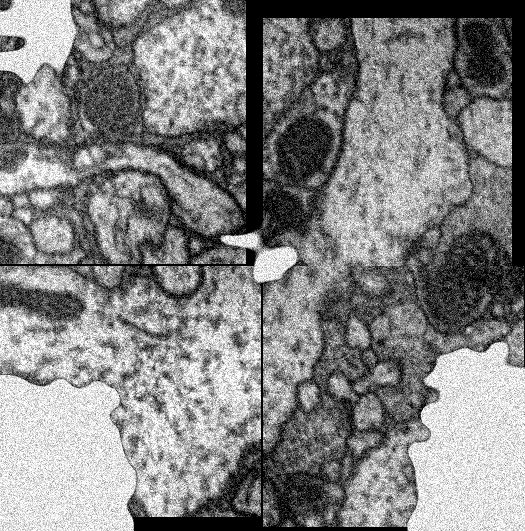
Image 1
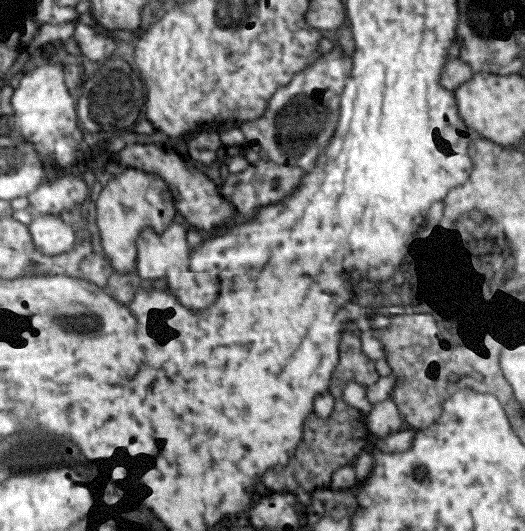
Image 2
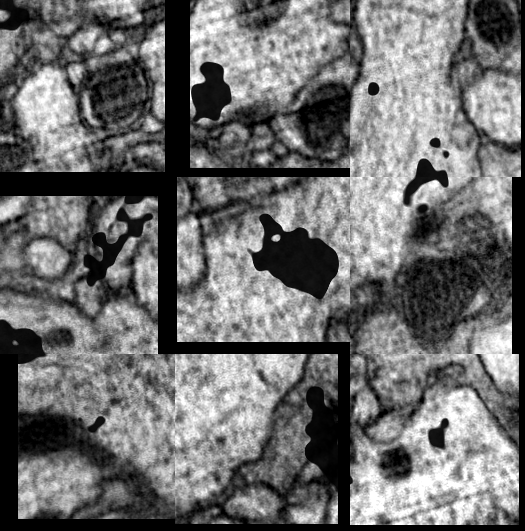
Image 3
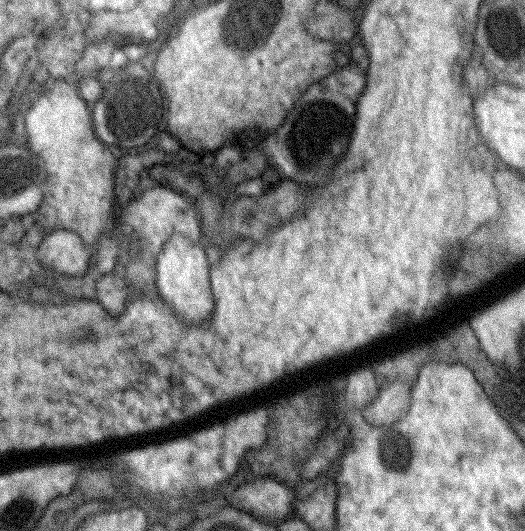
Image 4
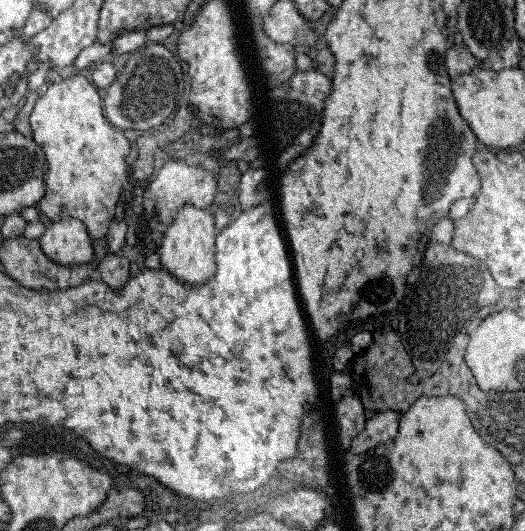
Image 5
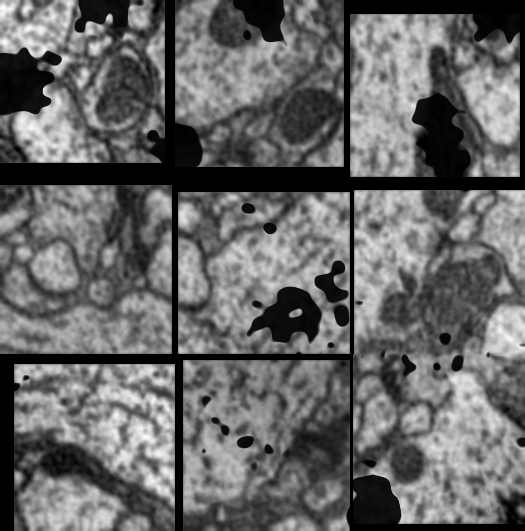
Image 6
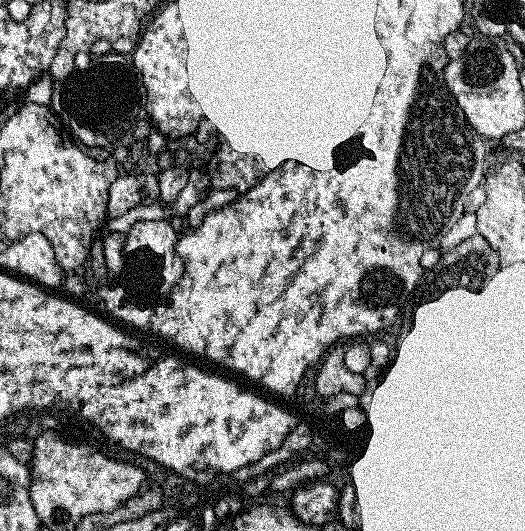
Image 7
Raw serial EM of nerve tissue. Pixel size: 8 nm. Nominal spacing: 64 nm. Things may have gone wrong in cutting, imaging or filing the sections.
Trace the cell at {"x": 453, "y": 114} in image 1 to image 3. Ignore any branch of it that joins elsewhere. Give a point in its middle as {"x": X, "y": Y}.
{"x": 465, "y": 69}

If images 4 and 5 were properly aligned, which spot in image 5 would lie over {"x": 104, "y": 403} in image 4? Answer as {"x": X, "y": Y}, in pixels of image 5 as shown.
{"x": 105, "y": 376}

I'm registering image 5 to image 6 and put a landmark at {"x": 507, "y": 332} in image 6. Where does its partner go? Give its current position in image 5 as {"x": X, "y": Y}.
{"x": 495, "y": 335}

